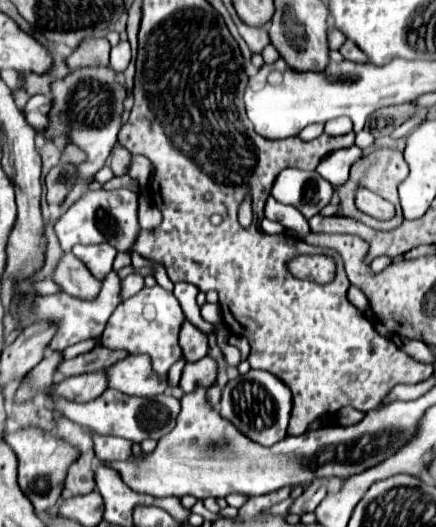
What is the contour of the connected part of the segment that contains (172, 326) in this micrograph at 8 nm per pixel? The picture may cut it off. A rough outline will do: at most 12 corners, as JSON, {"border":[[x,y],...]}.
{"border":[[160,285],[116,307],[102,345],[148,353],[166,377],[182,357],[180,303]]}

